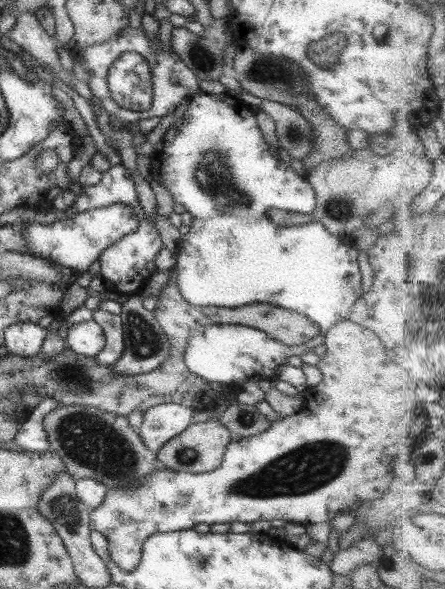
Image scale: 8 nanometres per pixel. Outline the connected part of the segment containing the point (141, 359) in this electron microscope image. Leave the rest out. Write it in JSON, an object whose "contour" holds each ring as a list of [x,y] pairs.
{"contour":[[[139,293],[128,295],[127,300],[121,306],[118,318],[122,323],[123,353],[119,360],[111,366],[111,370],[119,376],[133,376],[146,374],[156,370],[171,354],[171,345],[167,336],[159,328],[152,312],[147,312],[141,305],[142,299]]]}

